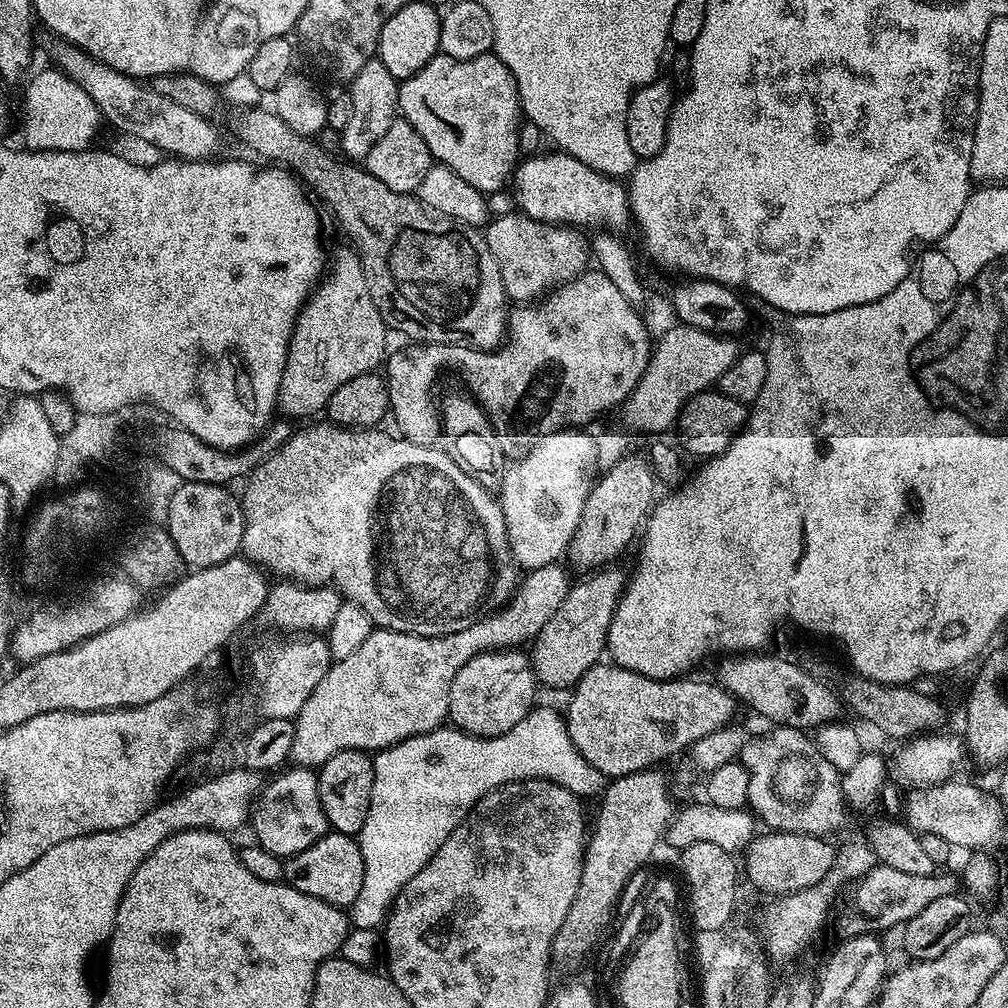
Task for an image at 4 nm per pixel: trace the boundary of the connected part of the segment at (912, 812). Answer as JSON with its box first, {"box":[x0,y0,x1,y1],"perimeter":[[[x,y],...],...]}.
{"box":[904,778,1004,850],"perimeter":[[[949,778],[943,783],[916,786],[904,800],[904,816],[909,828],[917,834],[934,834],[937,838],[946,838],[957,849],[986,850],[990,844],[996,844],[1004,832],[1004,813],[1000,809],[999,799],[995,795],[987,796],[976,784],[967,784],[964,780]]]}

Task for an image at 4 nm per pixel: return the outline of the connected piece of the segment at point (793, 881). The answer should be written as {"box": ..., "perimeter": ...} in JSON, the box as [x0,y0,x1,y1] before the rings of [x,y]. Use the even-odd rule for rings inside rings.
{"box":[742,830,837,898],"perimeter":[[[775,830],[765,831],[765,836],[757,835],[748,843],[746,851],[742,856],[742,872],[748,875],[748,880],[756,888],[769,892],[769,897],[779,898],[789,896],[792,892],[801,892],[806,887],[812,887],[822,882],[826,874],[830,874],[830,866],[834,863],[837,849],[828,845],[829,841],[823,836],[811,836],[801,832],[777,832]]]}

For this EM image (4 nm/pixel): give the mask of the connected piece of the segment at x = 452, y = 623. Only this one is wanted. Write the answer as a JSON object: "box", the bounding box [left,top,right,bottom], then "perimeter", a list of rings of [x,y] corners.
{"box":[242,422,514,636],"perimeter":[[[323,422],[309,428],[293,431],[292,437],[272,456],[266,457],[247,477],[248,485],[242,492],[244,510],[244,543],[242,552],[265,573],[273,572],[276,578],[310,588],[331,586],[347,603],[366,610],[376,628],[389,628],[391,632],[405,632],[415,636],[445,636],[466,630],[481,616],[497,611],[509,603],[514,592],[512,551],[508,548],[506,522],[499,499],[484,489],[470,474],[458,467],[447,451],[439,452],[436,446],[415,444],[393,434],[375,428],[344,428],[341,424]]]}

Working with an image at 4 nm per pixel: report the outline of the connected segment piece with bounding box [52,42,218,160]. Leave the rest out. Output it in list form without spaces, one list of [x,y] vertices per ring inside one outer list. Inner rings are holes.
[[[56,43],[58,44],[52,48],[52,56],[56,59],[55,67],[78,82],[78,86],[82,86],[82,90],[86,90],[86,94],[94,98],[101,117],[107,123],[109,120],[118,131],[129,132],[130,135],[137,136],[140,139],[138,141],[172,158],[182,151],[185,152],[186,159],[202,160],[204,158],[200,152],[207,152],[211,157],[212,153],[208,148],[214,153],[217,151],[216,134],[203,115],[186,110],[186,106],[178,106],[178,102],[170,102],[170,98],[160,95],[155,87],[106,66],[75,44]]]

